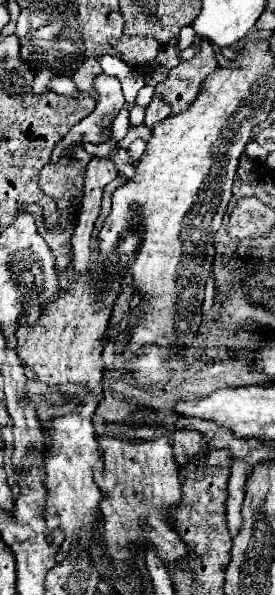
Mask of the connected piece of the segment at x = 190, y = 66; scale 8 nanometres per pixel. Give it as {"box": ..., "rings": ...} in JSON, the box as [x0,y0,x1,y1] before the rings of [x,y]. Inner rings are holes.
{"box":[154,39,218,115],"rings":[[[204,39],[200,43],[200,51],[190,61],[182,61],[178,67],[170,69],[168,77],[154,87],[154,97],[160,97],[172,107],[172,115],[178,115],[192,105],[204,79],[216,69],[218,61],[214,57],[214,49]]]}

